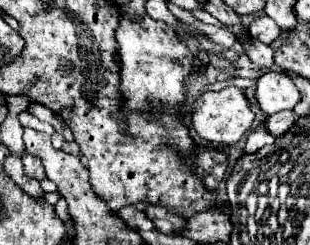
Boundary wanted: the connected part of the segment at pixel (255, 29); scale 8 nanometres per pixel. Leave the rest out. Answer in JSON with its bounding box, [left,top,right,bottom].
[248,16,282,44]

